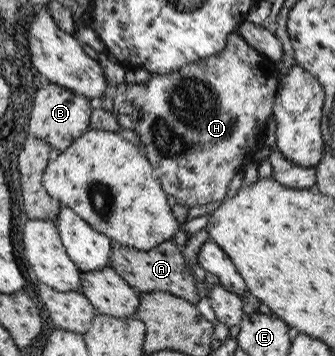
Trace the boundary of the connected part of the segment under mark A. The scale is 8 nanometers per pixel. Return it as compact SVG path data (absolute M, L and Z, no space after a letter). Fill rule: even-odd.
M165 240L147 251L141 251L126 245L112 245L109 266L115 273L118 273L118 276L122 277L122 280L126 281L126 284L129 284L137 292L164 291L195 305L198 302L195 279L190 266L185 263L180 248L172 240Z

